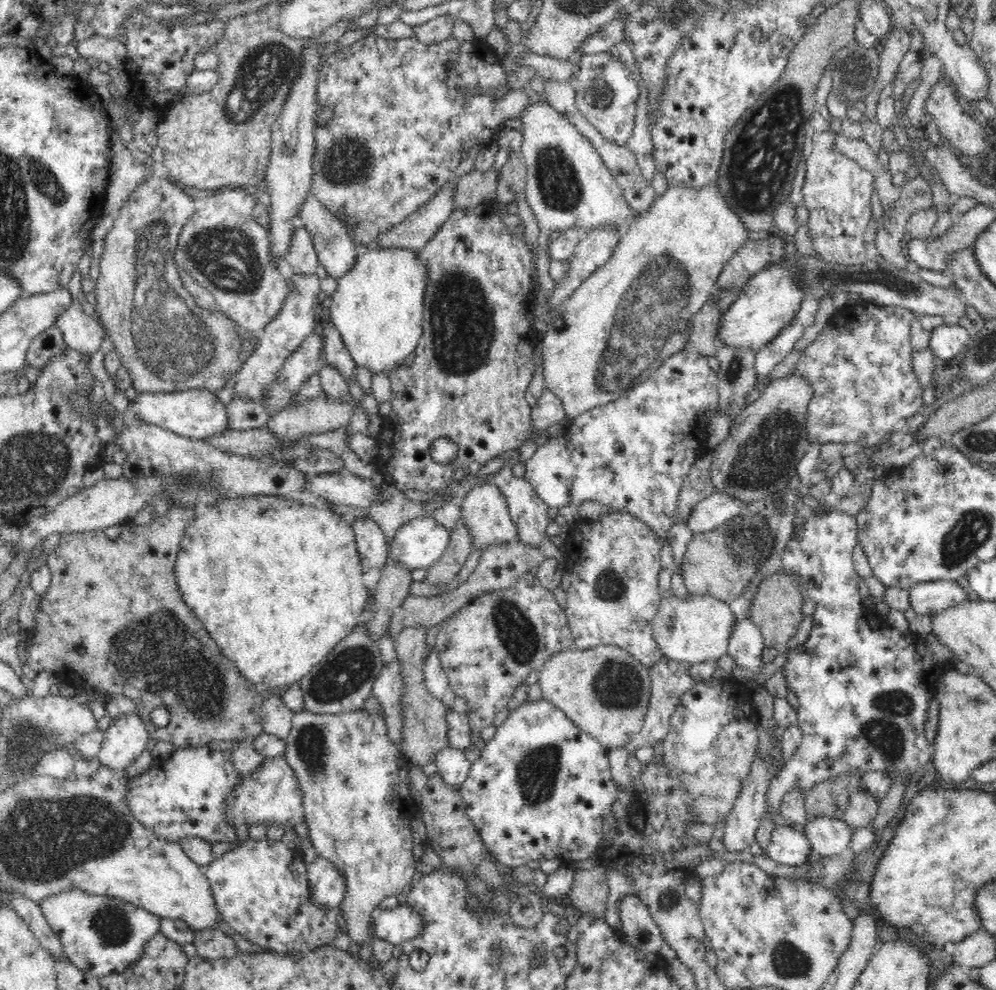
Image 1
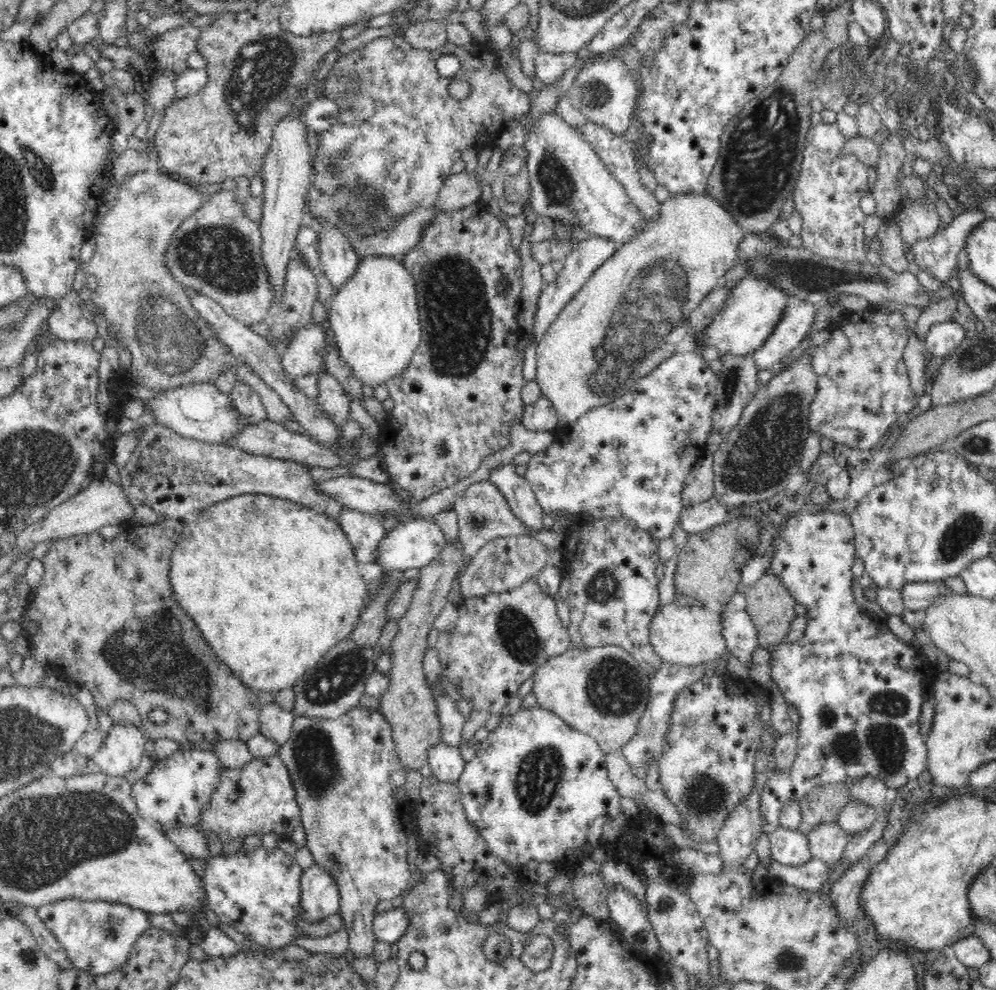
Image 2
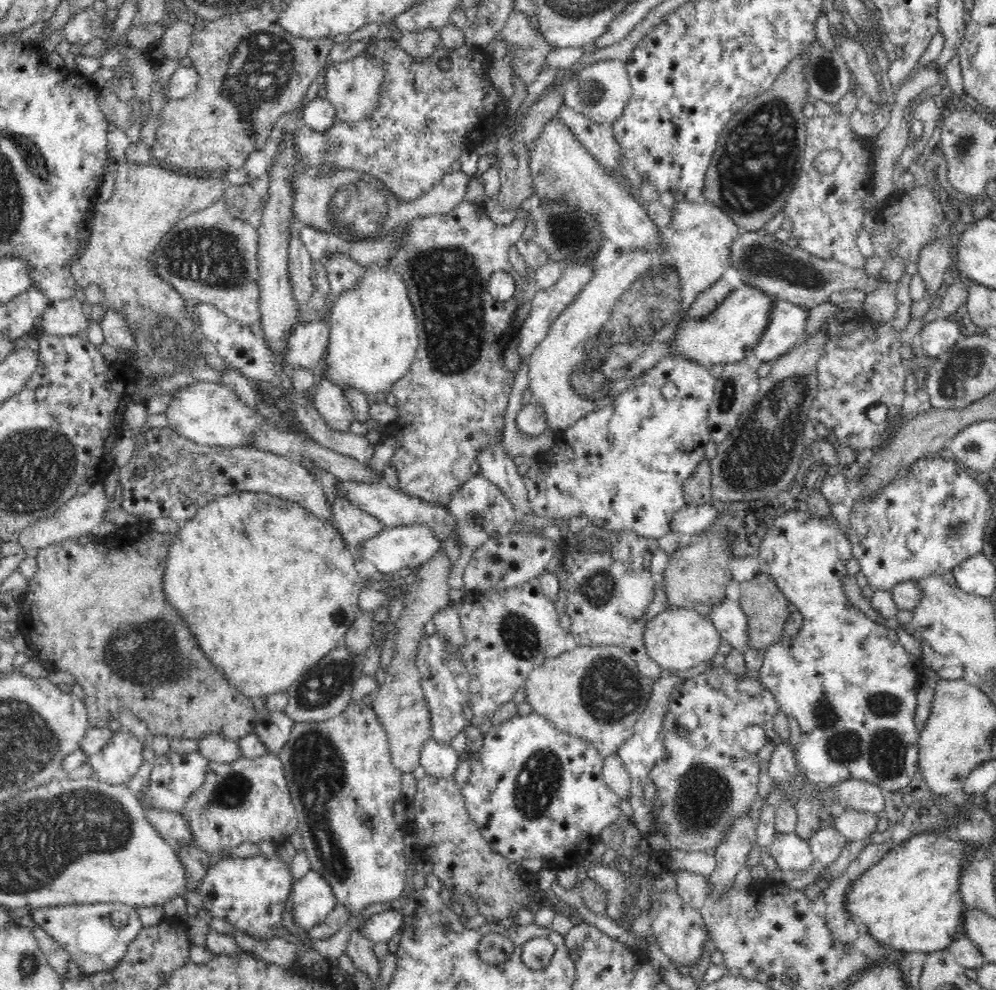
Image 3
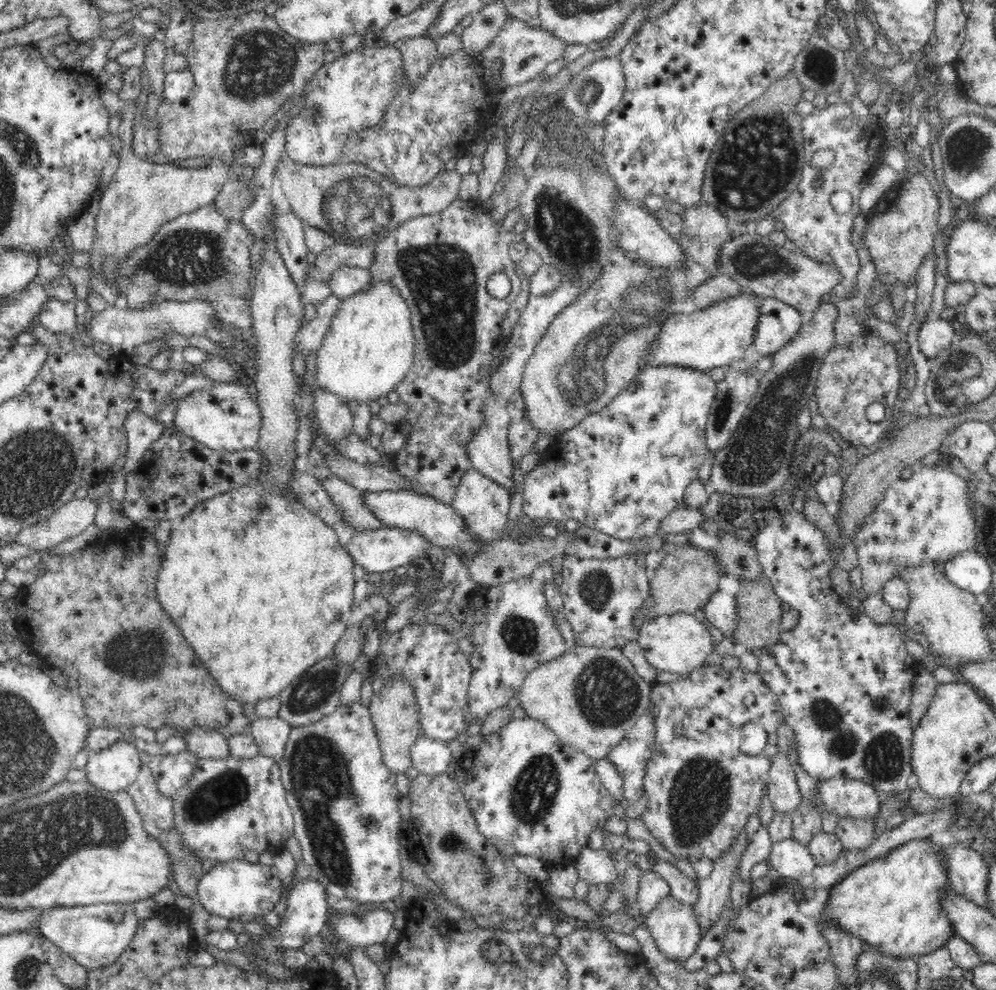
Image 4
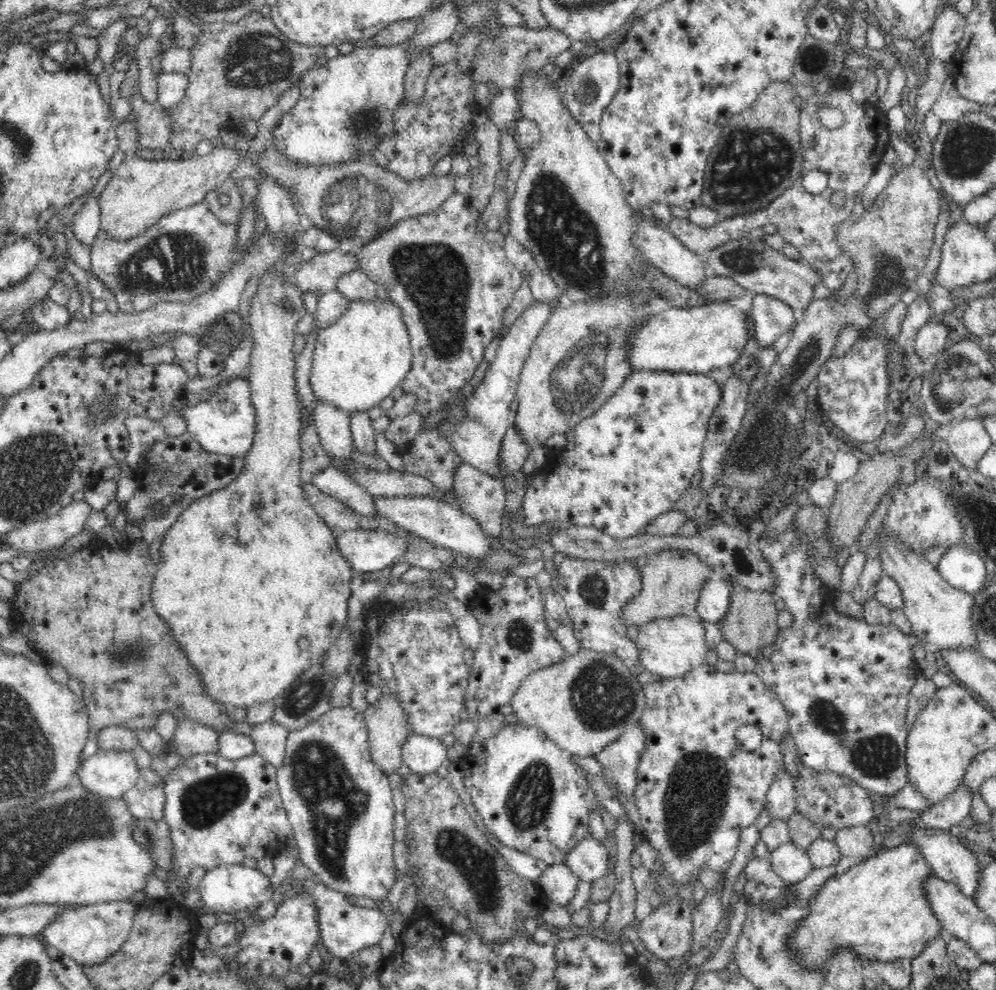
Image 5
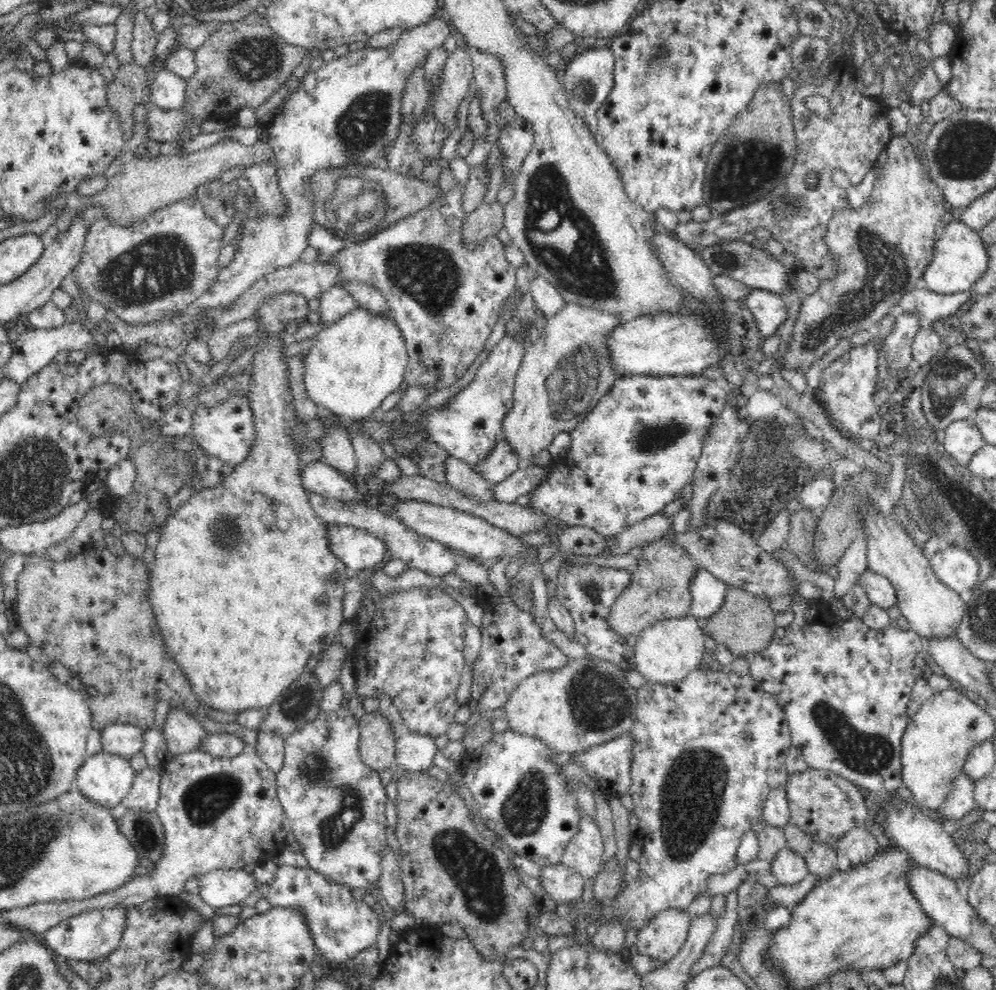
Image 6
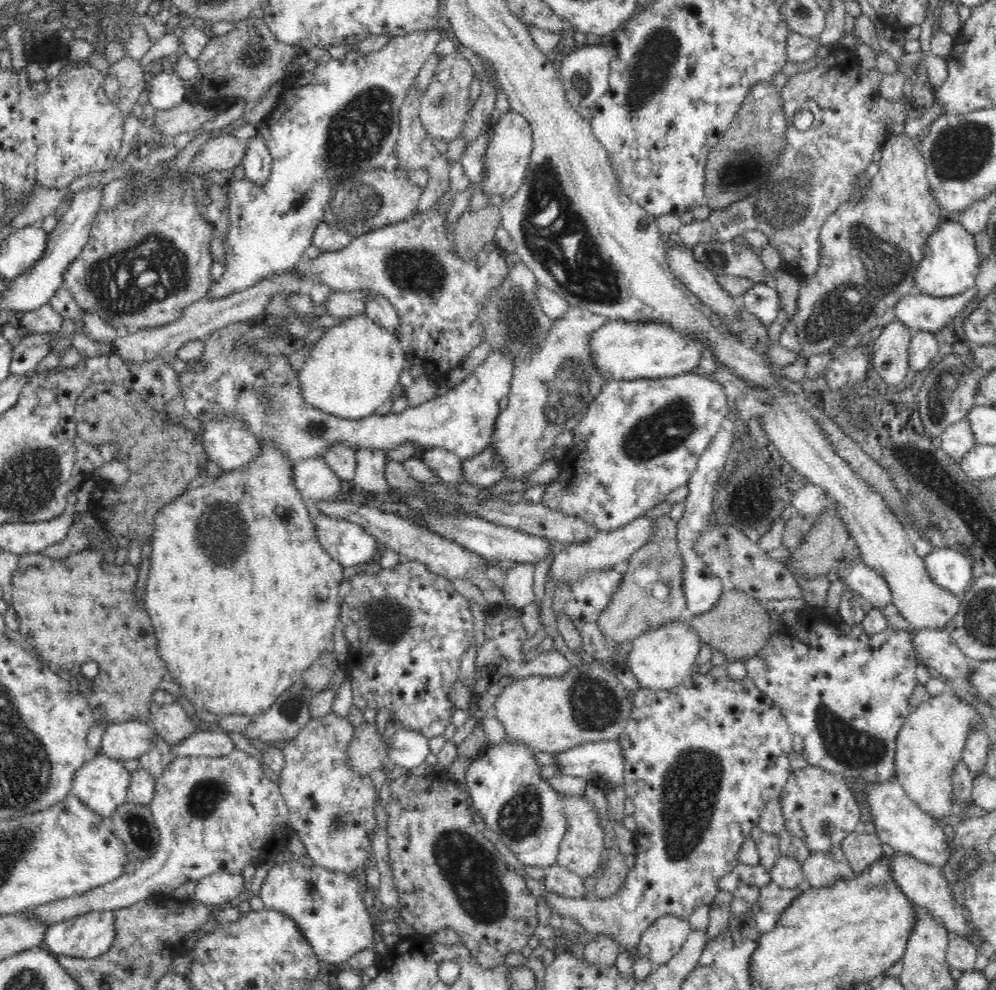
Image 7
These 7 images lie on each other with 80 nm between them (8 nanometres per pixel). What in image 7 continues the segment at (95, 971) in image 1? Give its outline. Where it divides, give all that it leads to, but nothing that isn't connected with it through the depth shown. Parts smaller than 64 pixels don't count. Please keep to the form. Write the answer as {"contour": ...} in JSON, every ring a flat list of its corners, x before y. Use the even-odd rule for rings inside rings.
{"contour":[[110,910,90,911,64,922,58,922,47,928,43,946,54,956,62,954,74,958,98,958,103,956,112,944,116,942,116,926,114,926,114,912]]}

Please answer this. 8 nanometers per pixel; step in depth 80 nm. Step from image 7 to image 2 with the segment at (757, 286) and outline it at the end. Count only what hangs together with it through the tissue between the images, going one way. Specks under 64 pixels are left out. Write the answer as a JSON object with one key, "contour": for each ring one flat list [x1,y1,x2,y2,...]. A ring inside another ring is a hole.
{"contour":[[792,297,781,314,779,323,765,343,754,352,756,366,761,369,774,369,782,358,796,348,809,333,814,322,816,304]]}

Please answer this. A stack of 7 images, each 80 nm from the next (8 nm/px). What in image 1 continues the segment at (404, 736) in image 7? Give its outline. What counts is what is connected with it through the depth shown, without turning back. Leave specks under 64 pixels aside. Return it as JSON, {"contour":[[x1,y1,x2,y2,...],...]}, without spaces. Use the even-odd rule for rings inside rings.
{"contour":[[450,746,440,750,435,756,434,762,437,773,440,774,443,781,451,787,455,787,456,790,466,780,472,764,460,749]]}

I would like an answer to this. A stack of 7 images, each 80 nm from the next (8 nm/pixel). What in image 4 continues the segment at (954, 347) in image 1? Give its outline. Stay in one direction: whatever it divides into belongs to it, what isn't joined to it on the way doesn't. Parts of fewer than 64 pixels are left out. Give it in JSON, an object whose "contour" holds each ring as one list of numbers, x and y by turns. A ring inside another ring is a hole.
{"contour":[[930,318,920,327,917,340,922,354,929,359,948,348,955,336,954,327,946,319]]}

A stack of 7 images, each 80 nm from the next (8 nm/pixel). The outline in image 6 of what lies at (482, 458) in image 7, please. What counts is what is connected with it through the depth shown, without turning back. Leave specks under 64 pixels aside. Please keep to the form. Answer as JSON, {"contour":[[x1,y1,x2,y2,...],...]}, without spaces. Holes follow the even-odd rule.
{"contour":[[502,437,494,444,489,456,484,457,484,462,472,466,476,473,480,473,490,483,502,482,521,468,521,461]]}

